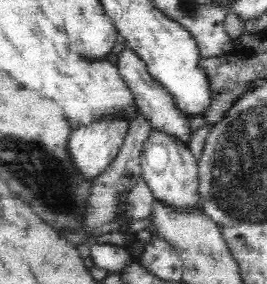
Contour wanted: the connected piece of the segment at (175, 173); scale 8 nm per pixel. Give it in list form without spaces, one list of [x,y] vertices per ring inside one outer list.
[[[152,130],[142,150],[141,168],[143,180],[152,191],[155,201],[163,202],[172,209],[190,210],[200,206],[197,160],[188,146],[182,145],[163,130]]]

